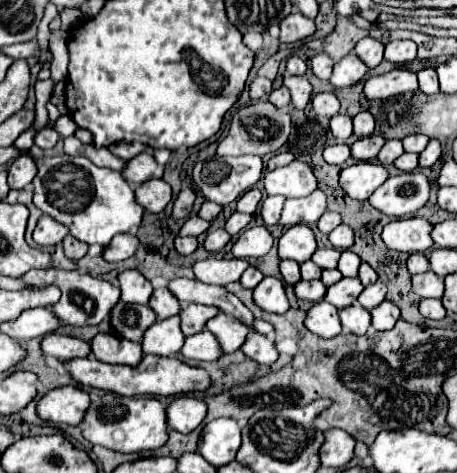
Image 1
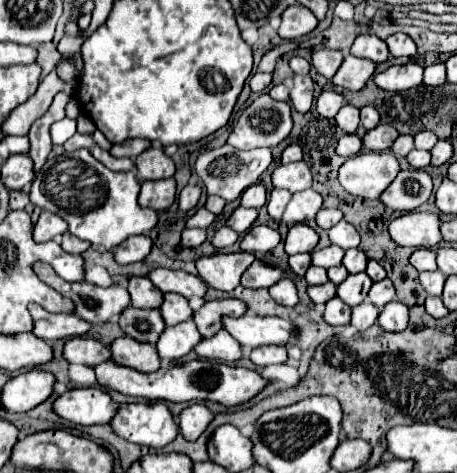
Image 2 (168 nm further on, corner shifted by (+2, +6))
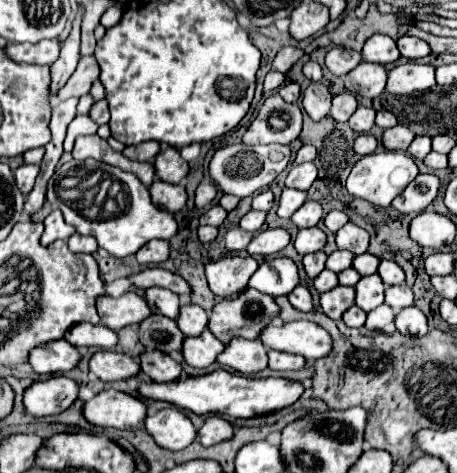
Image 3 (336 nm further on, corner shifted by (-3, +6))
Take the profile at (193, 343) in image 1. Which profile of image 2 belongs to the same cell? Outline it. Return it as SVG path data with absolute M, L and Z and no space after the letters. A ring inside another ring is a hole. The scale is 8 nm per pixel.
M219 330L215 336L211 338L203 338L197 346L195 346L197 356L207 358L207 360L219 360L219 362L237 362L243 354L241 354L241 346L237 344L237 340L233 340L233 336L227 330Z

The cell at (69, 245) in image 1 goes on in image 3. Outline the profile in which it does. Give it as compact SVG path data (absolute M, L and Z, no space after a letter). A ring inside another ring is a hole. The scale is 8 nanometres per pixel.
M74 234L70 240L68 240L68 248L72 252L88 252L88 254L94 254L98 250L98 244L92 236L82 236L82 234Z

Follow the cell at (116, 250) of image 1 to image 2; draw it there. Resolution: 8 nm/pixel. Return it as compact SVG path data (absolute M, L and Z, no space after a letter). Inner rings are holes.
M145 234L139 236L129 236L123 244L119 244L119 248L115 248L115 260L119 264L131 264L131 262L139 262L143 260L149 252L151 252L151 238Z

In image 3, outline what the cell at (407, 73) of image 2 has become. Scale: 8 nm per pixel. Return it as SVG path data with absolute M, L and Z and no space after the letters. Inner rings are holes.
M402 62L388 72L386 92L390 94L412 94L418 90L428 90L436 84L434 66L424 66L416 62Z

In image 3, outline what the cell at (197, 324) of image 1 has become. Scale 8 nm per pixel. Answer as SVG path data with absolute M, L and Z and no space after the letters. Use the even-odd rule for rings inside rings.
M246 288L244 292L240 292L240 296L236 298L226 298L220 304L214 306L212 314L210 314L210 322L208 328L212 330L212 334L222 340L224 344L228 344L232 338L242 336L246 340L258 340L260 332L280 314L280 306L274 302L272 296L266 296L258 290Z

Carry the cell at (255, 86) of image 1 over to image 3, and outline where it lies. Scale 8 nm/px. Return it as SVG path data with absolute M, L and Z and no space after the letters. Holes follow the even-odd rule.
M270 70L270 72L266 74L266 80L264 80L264 92L274 92L274 90L278 90L284 82L286 82L286 76L284 76L282 72Z

